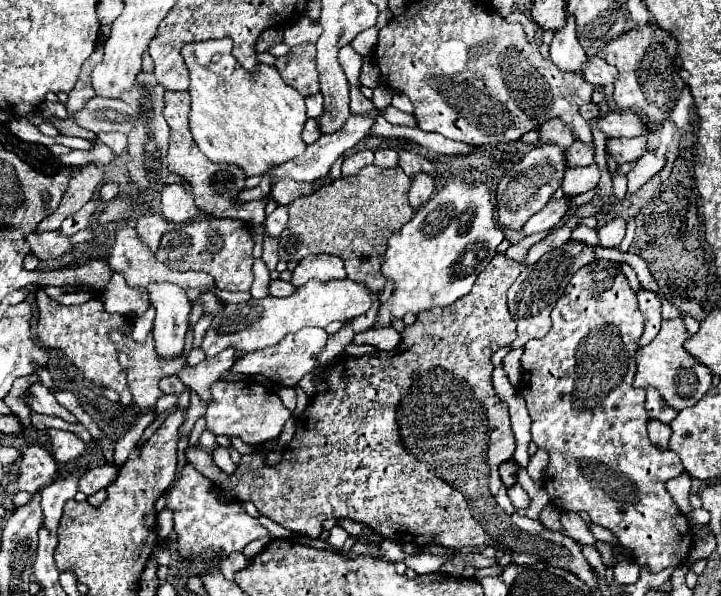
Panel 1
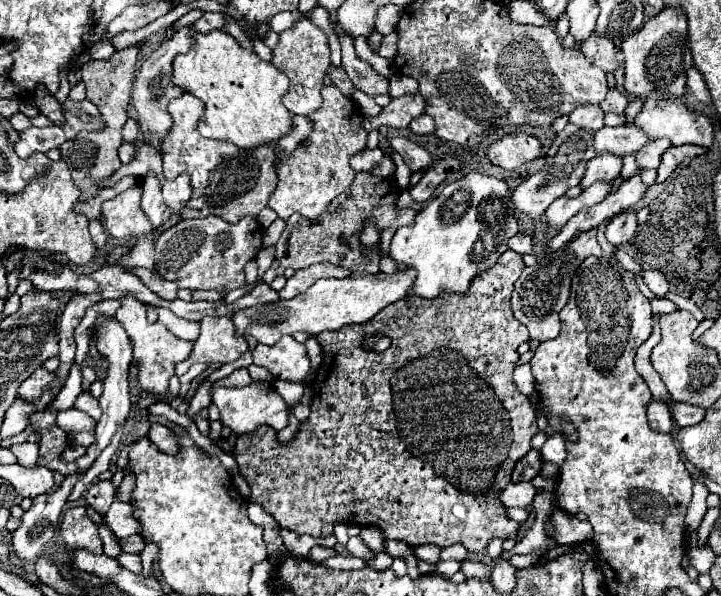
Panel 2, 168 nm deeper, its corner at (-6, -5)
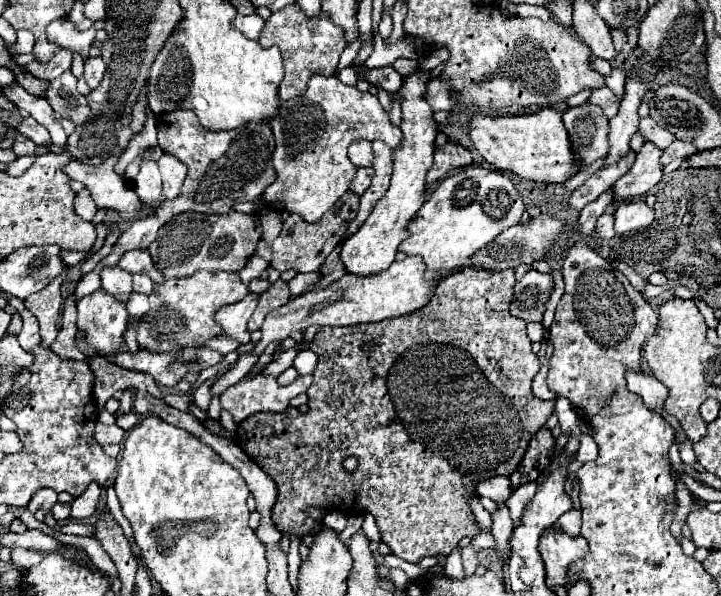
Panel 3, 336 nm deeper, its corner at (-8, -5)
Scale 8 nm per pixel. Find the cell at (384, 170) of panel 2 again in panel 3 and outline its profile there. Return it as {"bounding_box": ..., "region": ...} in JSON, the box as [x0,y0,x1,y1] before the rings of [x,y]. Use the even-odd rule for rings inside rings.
{"bounding_box":[350,167,374,195],"region":[[[362,167],[362,169],[358,169],[358,173],[356,173],[350,189],[356,189],[356,193],[362,195],[362,193],[370,187],[372,177],[374,177],[374,169],[372,169],[372,167]]]}

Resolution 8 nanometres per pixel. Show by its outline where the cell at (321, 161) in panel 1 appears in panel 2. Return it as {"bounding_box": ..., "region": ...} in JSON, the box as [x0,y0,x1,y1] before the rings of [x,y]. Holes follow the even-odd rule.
{"bounding_box":[364,93,426,131],"region":[[[422,93],[394,97],[378,117],[364,117],[364,127],[368,131],[380,129],[382,125],[404,129],[410,125],[412,119],[424,115],[424,107],[426,107],[426,99]]]}

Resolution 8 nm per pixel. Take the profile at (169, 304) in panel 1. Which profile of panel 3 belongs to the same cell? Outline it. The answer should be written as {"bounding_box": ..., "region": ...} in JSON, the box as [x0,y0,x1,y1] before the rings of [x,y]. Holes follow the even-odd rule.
{"bounding_box":[118,251,154,273],"region":[[[130,251],[130,253],[126,253],[122,257],[122,261],[118,263],[118,267],[128,271],[128,273],[150,273],[154,269],[148,251]]]}

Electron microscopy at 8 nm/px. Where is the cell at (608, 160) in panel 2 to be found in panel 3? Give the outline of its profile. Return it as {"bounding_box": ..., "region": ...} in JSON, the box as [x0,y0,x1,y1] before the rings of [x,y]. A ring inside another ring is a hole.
{"bounding_box":[604,79,646,165],"region":[[[626,79],[626,93],[620,103],[618,115],[610,119],[610,133],[608,133],[608,143],[610,151],[606,155],[604,165],[612,165],[618,161],[618,157],[626,157],[630,151],[630,139],[638,131],[638,107],[640,101],[646,93],[646,85],[638,79]]]}

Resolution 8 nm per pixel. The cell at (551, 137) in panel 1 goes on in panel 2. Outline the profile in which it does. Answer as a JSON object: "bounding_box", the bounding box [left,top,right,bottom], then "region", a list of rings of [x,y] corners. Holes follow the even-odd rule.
{"bounding_box":[570,105,604,131],"region":[[[584,105],[574,109],[574,113],[570,113],[570,123],[586,127],[590,131],[598,131],[600,127],[604,127],[604,111],[600,109],[600,105]]]}

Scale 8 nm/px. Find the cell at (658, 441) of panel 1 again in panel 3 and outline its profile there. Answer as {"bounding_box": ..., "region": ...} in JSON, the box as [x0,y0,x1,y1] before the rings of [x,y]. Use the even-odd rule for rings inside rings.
{"bounding_box":[626,371,668,415],"region":[[[634,371],[626,373],[626,381],[628,381],[628,389],[630,389],[632,393],[640,395],[640,397],[644,399],[644,405],[646,405],[650,411],[662,415],[662,411],[664,411],[664,401],[666,401],[666,397],[668,397],[666,385],[662,385],[662,383],[660,383],[656,377],[652,377],[652,375],[634,373]]]}

